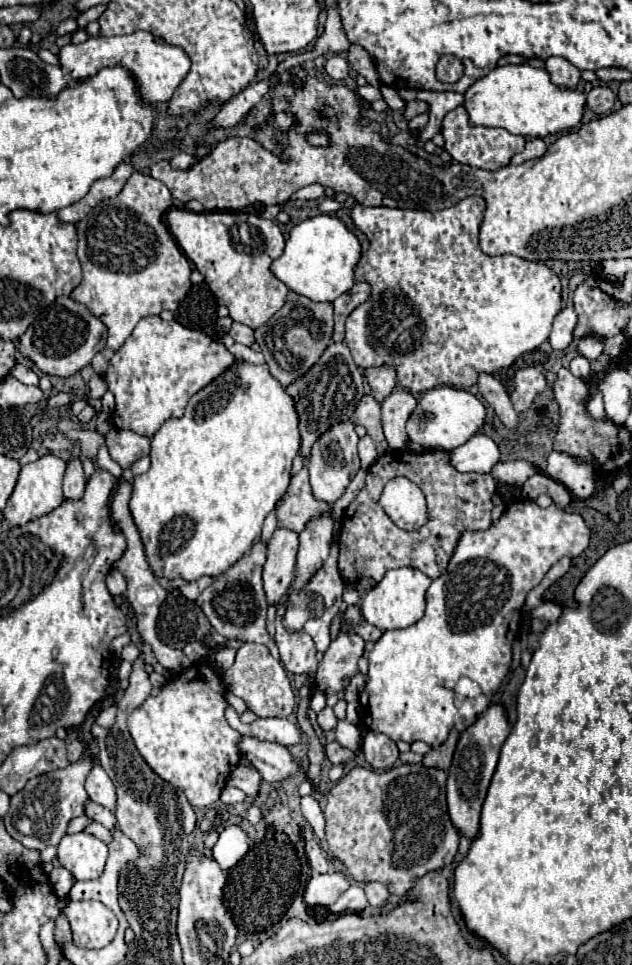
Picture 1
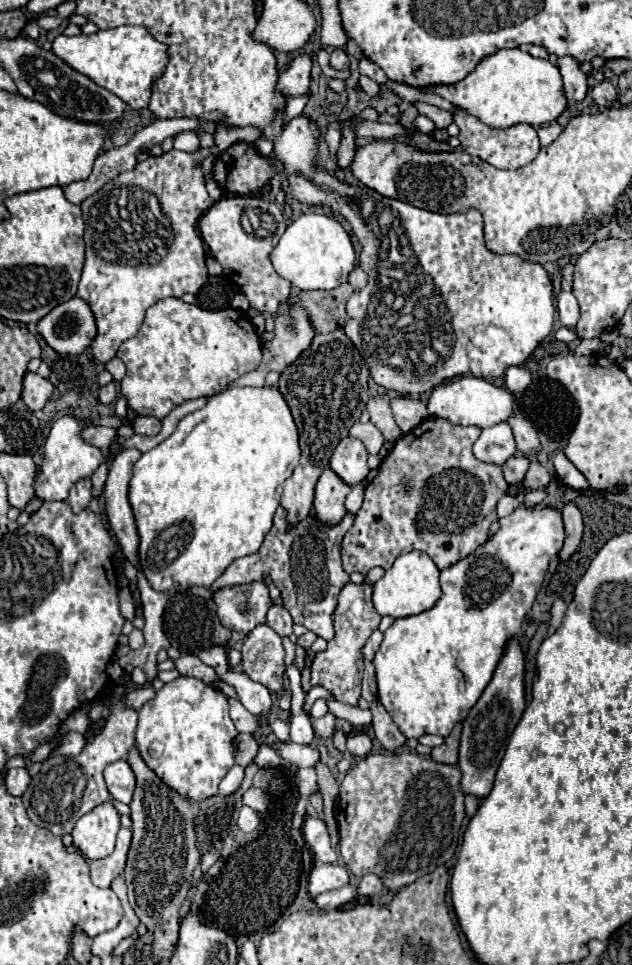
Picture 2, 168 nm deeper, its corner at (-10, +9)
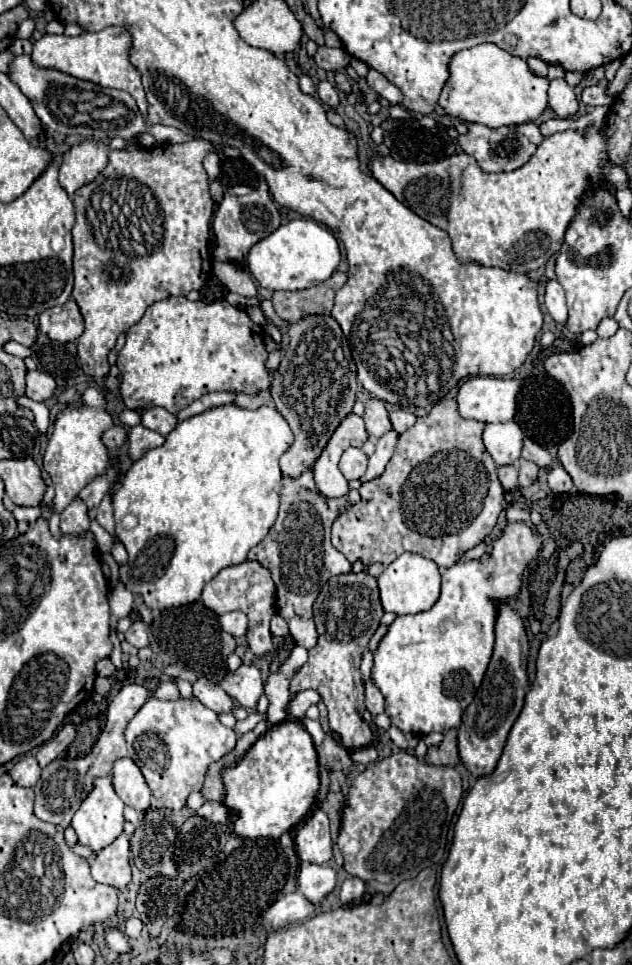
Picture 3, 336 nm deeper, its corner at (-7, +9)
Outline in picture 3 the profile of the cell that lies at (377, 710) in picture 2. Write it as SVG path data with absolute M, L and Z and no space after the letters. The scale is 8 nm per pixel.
M367 682L367 684L365 684L365 706L367 706L367 710L369 710L373 716L375 716L375 714L381 714L381 712L383 712L383 704L385 704L385 700L383 700L379 688L375 688L373 682Z

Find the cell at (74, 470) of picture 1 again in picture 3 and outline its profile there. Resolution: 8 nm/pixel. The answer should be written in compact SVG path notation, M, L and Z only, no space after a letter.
M73 498L73 502L61 512L61 532L63 534L83 534L89 530L87 506L81 498Z

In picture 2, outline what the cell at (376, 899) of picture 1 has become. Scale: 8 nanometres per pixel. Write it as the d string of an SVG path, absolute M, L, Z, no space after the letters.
M368 874L368 876L362 876L356 890L358 890L358 898L362 896L374 896L374 894L380 894L380 890L384 888L382 880L376 876L376 874Z

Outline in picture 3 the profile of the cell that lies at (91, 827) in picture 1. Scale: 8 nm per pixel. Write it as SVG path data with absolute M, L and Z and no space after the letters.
M125 832L113 844L95 854L95 858L91 860L91 876L95 882L119 890L131 882L129 836Z

